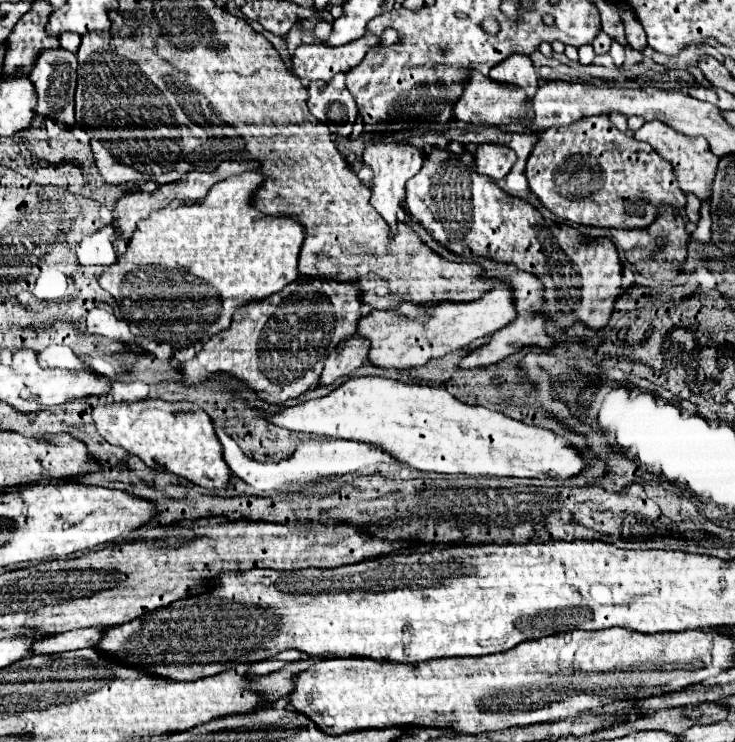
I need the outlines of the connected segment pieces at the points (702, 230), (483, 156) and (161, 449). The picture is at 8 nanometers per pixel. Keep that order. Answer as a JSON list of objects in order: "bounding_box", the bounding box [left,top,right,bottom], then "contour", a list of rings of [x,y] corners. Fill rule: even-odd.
[{"bounding_box":[692,199,712,243],"contour":[[[708,199],[700,207],[700,221],[692,233],[692,239],[700,243],[710,241],[710,227],[712,227],[712,219],[710,219],[710,199]]]},{"bounding_box":[476,143,516,181],"contour":[[[482,143],[476,149],[476,171],[492,177],[494,181],[506,177],[516,163],[516,153],[508,145],[500,143]]]},{"bounding_box":[92,399,230,491],"contour":[[[142,399],[132,403],[110,403],[92,411],[98,433],[112,445],[124,447],[140,457],[148,467],[166,467],[166,471],[186,477],[210,491],[226,489],[230,469],[222,457],[222,445],[214,433],[212,419],[198,405],[188,401],[168,403],[164,399]]]}]

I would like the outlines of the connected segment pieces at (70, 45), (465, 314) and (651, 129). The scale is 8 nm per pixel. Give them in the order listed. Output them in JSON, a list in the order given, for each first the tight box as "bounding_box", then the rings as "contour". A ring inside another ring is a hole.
[{"bounding_box":[60,31,80,51],"contour":[[[66,31],[66,33],[62,33],[62,37],[60,37],[60,47],[64,47],[64,49],[68,49],[68,51],[78,51],[78,47],[80,47],[80,35],[78,33],[70,33],[70,31]]]},{"bounding_box":[358,283,518,369],"contour":[[[496,283],[492,291],[488,291],[484,297],[478,301],[466,301],[466,303],[456,303],[456,301],[438,301],[438,303],[400,303],[396,309],[390,311],[372,311],[368,317],[362,317],[358,321],[358,333],[368,337],[372,347],[370,347],[370,361],[380,367],[396,367],[396,369],[408,369],[408,367],[420,367],[426,365],[426,361],[434,357],[442,357],[454,349],[472,345],[474,341],[480,341],[486,335],[496,333],[498,329],[510,325],[518,317],[516,313],[516,301],[514,293],[506,283]]]},{"bounding_box":[634,121,718,201],"contour":[[[650,121],[644,123],[644,127],[634,133],[634,139],[650,143],[666,161],[672,163],[674,177],[678,179],[678,185],[684,193],[694,193],[702,201],[712,195],[712,179],[714,179],[714,169],[718,165],[718,157],[710,151],[704,137],[686,137],[682,133],[676,133],[668,125],[662,125],[660,121]]]}]

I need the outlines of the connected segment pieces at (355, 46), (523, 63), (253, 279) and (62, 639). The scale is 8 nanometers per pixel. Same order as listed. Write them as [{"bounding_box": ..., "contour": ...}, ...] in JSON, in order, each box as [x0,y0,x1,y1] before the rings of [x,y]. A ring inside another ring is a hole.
[{"bounding_box":[292,33,382,81],"contour":[[[368,33],[366,37],[340,47],[330,47],[326,43],[300,45],[292,55],[292,71],[300,79],[330,81],[338,71],[350,71],[356,67],[364,55],[380,41],[382,39],[378,35]]]},{"bounding_box":[490,53,538,97],"contour":[[[514,53],[514,55],[506,57],[506,61],[492,67],[490,77],[494,77],[494,81],[508,81],[512,85],[524,85],[524,89],[526,89],[526,93],[530,93],[530,97],[534,97],[534,93],[538,91],[536,67],[530,57],[520,55],[520,53]]]},{"bounding_box":[98,171,306,309],"contour":[[[246,171],[246,173],[242,173],[242,175],[236,175],[236,177],[230,177],[230,179],[226,179],[226,181],[220,181],[220,183],[214,185],[214,187],[208,191],[208,195],[206,195],[204,199],[200,199],[200,201],[172,201],[166,209],[162,209],[162,211],[158,211],[158,213],[152,213],[146,221],[140,221],[138,229],[134,231],[134,235],[132,235],[130,241],[128,241],[126,253],[124,253],[114,265],[110,265],[110,267],[104,269],[104,273],[98,277],[98,283],[100,283],[106,291],[110,291],[110,293],[114,295],[114,299],[122,299],[122,297],[140,299],[140,297],[138,297],[140,291],[136,291],[138,285],[130,283],[130,281],[134,281],[132,275],[134,275],[136,269],[144,269],[146,265],[156,265],[158,269],[164,269],[164,271],[188,271],[188,273],[200,277],[200,279],[202,279],[200,285],[204,285],[204,281],[206,281],[208,285],[206,285],[204,291],[190,291],[190,297],[212,297],[212,299],[218,299],[218,305],[224,305],[224,307],[236,307],[236,309],[238,309],[240,305],[244,305],[244,303],[248,303],[248,301],[264,299],[264,297],[270,297],[272,293],[280,291],[284,285],[288,285],[290,281],[294,281],[294,279],[298,277],[298,255],[300,255],[300,247],[302,247],[302,243],[304,243],[306,227],[304,227],[302,223],[294,221],[292,217],[270,217],[270,215],[262,215],[262,213],[254,207],[254,195],[256,195],[256,191],[258,191],[258,187],[260,187],[262,183],[264,183],[264,175],[262,175],[260,171]]]},{"bounding_box":[34,627,106,653],"contour":[[[88,627],[88,629],[76,629],[76,631],[60,633],[56,637],[42,641],[42,645],[38,645],[38,649],[34,653],[64,653],[64,651],[70,651],[70,649],[94,647],[96,643],[100,643],[104,631],[106,629]]]}]

